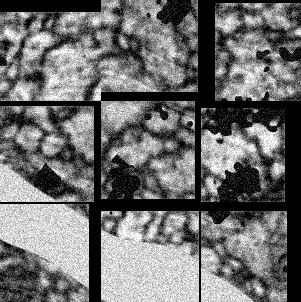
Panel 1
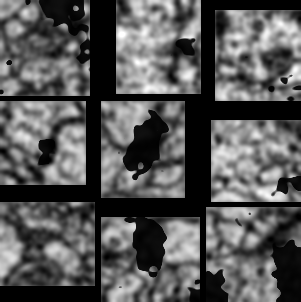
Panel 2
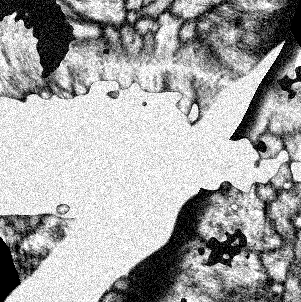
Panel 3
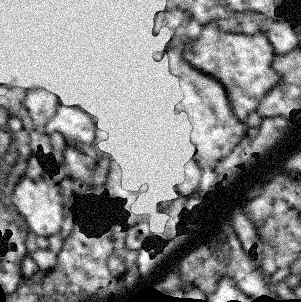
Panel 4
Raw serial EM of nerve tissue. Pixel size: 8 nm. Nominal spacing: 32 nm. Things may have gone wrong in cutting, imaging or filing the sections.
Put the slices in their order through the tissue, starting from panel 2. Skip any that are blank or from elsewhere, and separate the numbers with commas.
2, 1, 4, 3

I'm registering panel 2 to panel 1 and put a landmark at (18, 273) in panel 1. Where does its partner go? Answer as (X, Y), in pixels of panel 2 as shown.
(36, 279)

